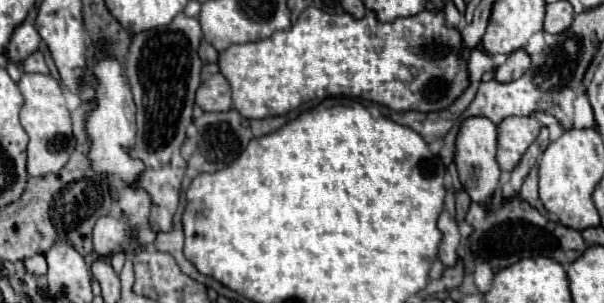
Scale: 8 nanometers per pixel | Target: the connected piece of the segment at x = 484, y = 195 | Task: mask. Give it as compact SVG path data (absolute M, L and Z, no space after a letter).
M488 117L464 119L458 129L458 135L456 135L454 163L456 163L458 175L460 175L460 183L466 189L466 193L472 197L472 201L486 203L498 185L500 167L498 167L494 155L496 155L496 125Z

